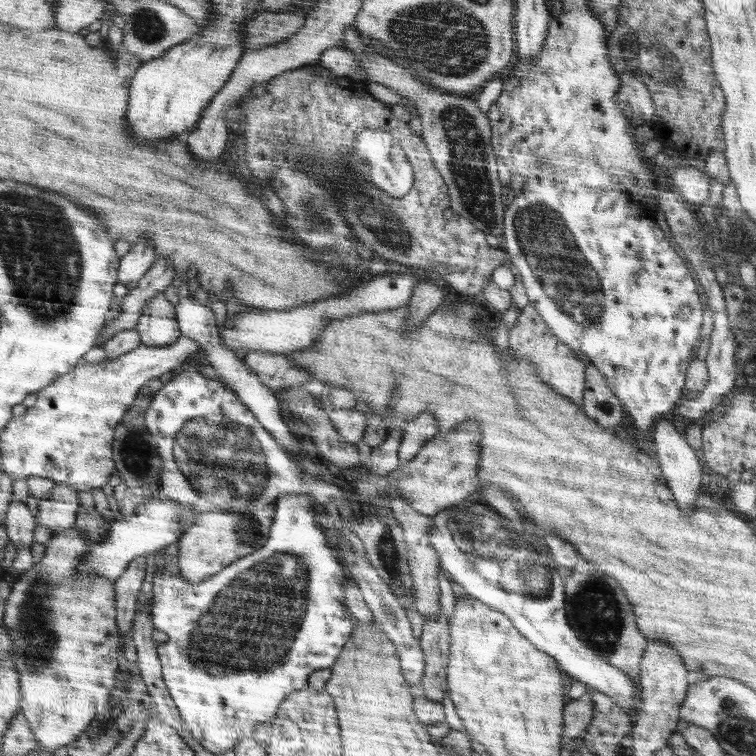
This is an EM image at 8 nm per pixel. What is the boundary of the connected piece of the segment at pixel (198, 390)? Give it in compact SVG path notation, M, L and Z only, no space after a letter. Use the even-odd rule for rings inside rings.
M186 365L180 373L174 374L172 379L163 385L153 396L150 406L145 412L146 426L158 447L158 452L160 452L162 476L159 478L159 490L167 497L182 503L188 510L195 512L195 514L218 510L245 515L254 514L254 512L262 510L270 504L276 504L278 498L281 498L283 494L309 494L312 498L315 498L318 504L322 505L330 504L330 502L336 503L337 501L344 503L345 498L342 495L342 490L340 490L336 484L331 484L327 481L324 482L324 480L320 480L320 477L315 477L309 473L305 474L301 468L298 468L298 464L280 448L280 444L272 438L273 434L260 426L260 422L258 422L257 418L254 418L254 415L253 411L251 411L245 403L237 399L232 389L227 388L216 380L212 380L212 378L202 375L202 373L198 372L196 365Z

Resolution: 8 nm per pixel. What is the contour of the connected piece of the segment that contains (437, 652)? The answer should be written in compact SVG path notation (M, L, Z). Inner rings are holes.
M443 612L432 620L423 622L419 638L423 650L425 669L420 684L419 694L433 701L441 702L449 693L447 669L449 664L449 620Z

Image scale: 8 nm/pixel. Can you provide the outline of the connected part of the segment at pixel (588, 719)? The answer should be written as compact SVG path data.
M586 693L578 700L571 700L565 708L565 732L563 743L570 744L572 740L580 738L582 732L593 720L594 701L590 694Z

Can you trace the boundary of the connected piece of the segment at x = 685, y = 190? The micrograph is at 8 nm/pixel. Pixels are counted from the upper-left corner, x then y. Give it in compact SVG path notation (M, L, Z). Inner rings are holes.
M690 165L673 168L668 172L671 188L688 203L705 204L710 198L711 176Z

